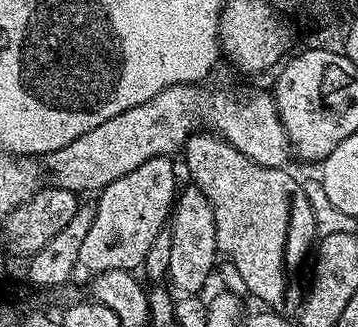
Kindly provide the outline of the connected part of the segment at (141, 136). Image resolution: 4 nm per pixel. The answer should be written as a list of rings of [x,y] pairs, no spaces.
[[[188,82],[168,86],[155,96],[151,96],[151,100],[135,108],[127,108],[127,112],[119,112],[119,116],[111,116],[111,120],[103,120],[99,128],[91,128],[91,132],[83,132],[83,136],[71,140],[71,144],[44,155],[43,162],[46,166],[44,169],[47,174],[49,169],[49,174],[53,177],[50,178],[52,185],[67,188],[78,196],[84,196],[88,190],[100,192],[115,180],[119,180],[119,176],[127,176],[127,172],[135,172],[139,164],[147,164],[147,160],[176,155],[176,150],[178,153],[184,147],[185,141],[198,128],[204,128],[224,138],[236,150],[243,152],[243,156],[255,160],[255,164],[284,167],[285,161],[291,158],[291,147],[272,93],[236,94],[233,90],[208,90],[207,87],[208,85],[205,84]]]

